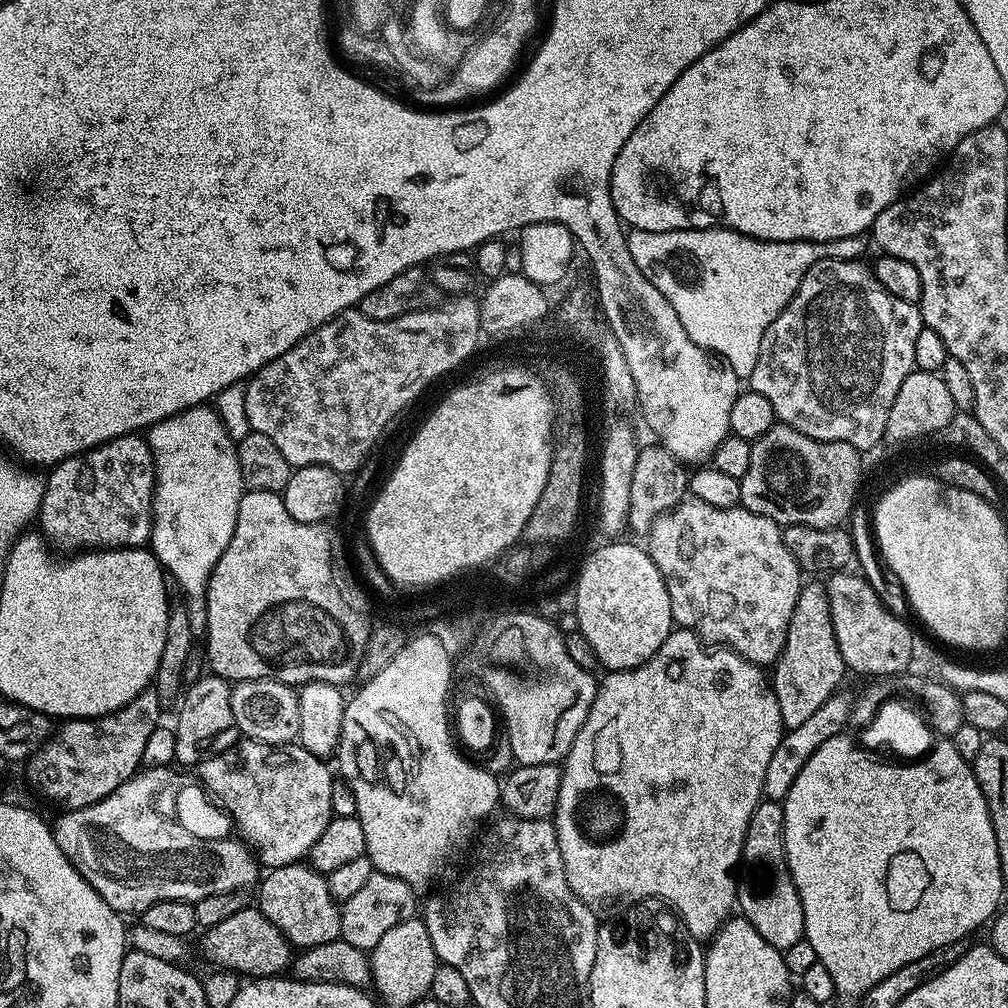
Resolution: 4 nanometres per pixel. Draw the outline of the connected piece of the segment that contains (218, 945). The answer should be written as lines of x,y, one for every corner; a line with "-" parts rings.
245,906
230,918
218,922
218,926
207,929
203,933
204,950
221,969
229,973
239,974
244,978
276,978
289,971
294,959
293,945
287,938
260,912
259,907

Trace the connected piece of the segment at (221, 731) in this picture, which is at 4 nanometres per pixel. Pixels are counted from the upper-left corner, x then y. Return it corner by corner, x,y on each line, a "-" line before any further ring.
204,674
193,685
186,688
179,701
180,713
176,716
174,729
176,741
175,763
198,766
211,756
217,756
238,743
238,733
234,722
234,712
230,706
232,688
229,681
215,674

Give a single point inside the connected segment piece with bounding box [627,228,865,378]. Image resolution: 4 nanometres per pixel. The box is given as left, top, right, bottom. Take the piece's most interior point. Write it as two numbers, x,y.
726,288

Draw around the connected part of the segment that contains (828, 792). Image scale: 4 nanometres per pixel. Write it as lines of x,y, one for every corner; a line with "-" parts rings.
848,734
830,738
822,742
822,746
814,750
814,754
810,754
810,762
802,766
798,778
794,778
794,786
790,786
790,794
786,794
782,802
784,853
788,859
792,881
802,902
804,939
810,942
810,946
814,946
818,963
826,966
826,970
830,970
830,978
834,978
834,986
841,997
862,997
874,986
878,986
882,978
890,978
894,970
902,970
906,962
926,958
926,954
964,940
980,927
983,929
1001,907
1000,899
1004,896
1004,884
1006,884
998,858
998,842
994,838
994,826
990,818
990,810
986,806
986,798
976,781
973,765
966,758
962,758
958,750
954,750
951,739
937,739
931,751
915,762
887,764
886,761
875,760
874,757
876,756
865,751
855,739
852,741

